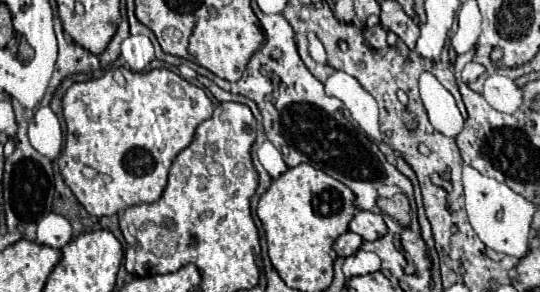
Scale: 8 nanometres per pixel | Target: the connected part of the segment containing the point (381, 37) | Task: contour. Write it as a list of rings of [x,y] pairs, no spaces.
[[[378,24],[374,28],[364,28],[364,38],[368,38],[368,44],[374,48],[374,50],[380,50],[380,48],[386,48],[386,30]]]

